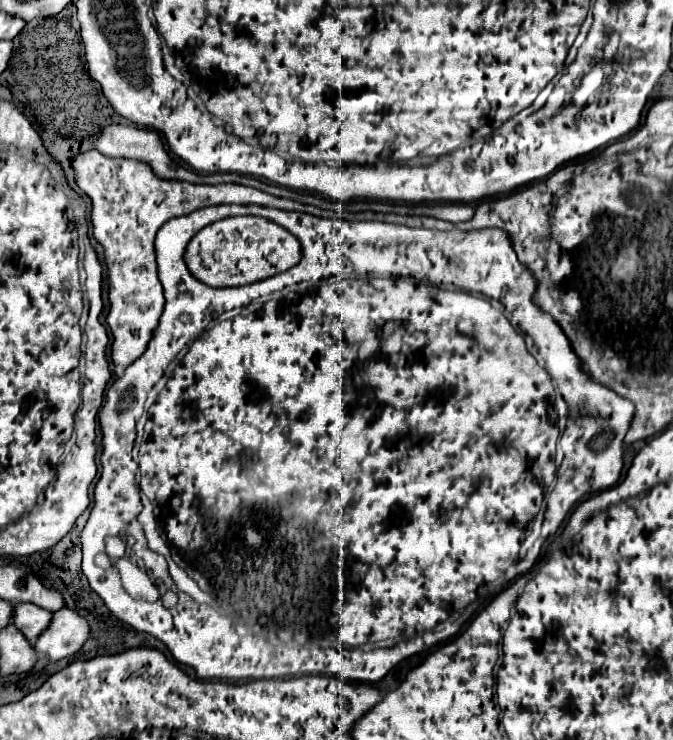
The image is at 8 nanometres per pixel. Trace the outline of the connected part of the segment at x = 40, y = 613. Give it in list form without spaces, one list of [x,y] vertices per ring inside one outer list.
[[[20,602],[14,606],[14,614],[12,614],[12,624],[28,638],[34,640],[50,622],[52,612],[36,606],[36,604],[28,604],[28,602]]]

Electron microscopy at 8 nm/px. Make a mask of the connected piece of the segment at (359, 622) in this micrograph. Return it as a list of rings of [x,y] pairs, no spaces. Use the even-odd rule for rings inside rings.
[[[218,204],[218,206],[206,206],[206,208],[200,208],[200,210],[194,210],[194,212],[190,212],[190,214],[188,214],[188,216],[178,216],[178,218],[172,218],[172,220],[168,220],[168,222],[166,222],[166,224],[164,224],[164,226],[162,226],[162,228],[160,228],[160,230],[158,230],[158,234],[156,234],[156,262],[158,262],[158,274],[160,274],[160,282],[162,282],[162,288],[164,288],[164,298],[166,298],[166,306],[164,306],[164,312],[162,312],[162,316],[160,316],[160,322],[158,322],[158,326],[156,326],[156,330],[154,330],[154,332],[152,332],[152,338],[150,338],[150,342],[148,342],[148,346],[146,346],[146,352],[144,352],[144,354],[142,354],[142,356],[140,356],[140,358],[138,358],[138,360],[134,360],[134,362],[132,362],[132,364],[130,364],[130,366],[128,366],[128,368],[126,368],[126,370],[124,370],[124,374],[122,374],[122,376],[120,376],[120,378],[118,378],[118,380],[116,380],[116,382],[114,382],[114,384],[112,384],[112,386],[110,386],[110,388],[108,388],[108,392],[106,392],[106,402],[104,402],[104,406],[102,406],[102,410],[100,410],[100,414],[98,414],[98,420],[100,420],[100,434],[102,434],[102,440],[100,440],[100,446],[102,446],[102,456],[100,456],[100,462],[102,462],[102,476],[100,476],[100,480],[98,480],[98,484],[96,484],[96,488],[94,488],[94,508],[92,508],[92,514],[90,514],[90,518],[88,518],[88,522],[86,522],[86,526],[84,526],[84,530],[82,530],[82,572],[84,572],[84,576],[86,576],[86,578],[88,578],[88,582],[90,582],[90,586],[92,586],[92,590],[94,590],[94,592],[96,592],[96,594],[98,594],[98,596],[100,596],[100,598],[102,598],[102,600],[104,600],[104,604],[106,604],[106,606],[108,606],[108,610],[110,610],[110,612],[112,612],[112,614],[114,614],[114,616],[116,616],[116,618],[118,618],[118,620],[122,620],[122,622],[126,622],[126,624],[130,624],[130,626],[134,626],[134,628],[136,628],[136,630],[140,630],[140,632],[148,632],[148,634],[152,634],[152,636],[154,636],[154,638],[158,638],[158,640],[162,640],[162,642],[164,642],[164,644],[166,644],[166,646],[168,646],[168,650],[170,650],[170,652],[172,652],[172,656],[174,656],[174,658],[176,658],[176,660],[178,660],[178,663],[180,663],[180,664],[186,664],[186,666],[190,666],[190,668],[194,668],[194,672],[196,672],[196,676],[198,676],[198,678],[199,678],[199,679],[202,679],[202,680],[208,680],[208,679],[209,679],[209,680],[211,680],[211,679],[212,679],[212,680],[222,680],[222,681],[223,681],[223,680],[226,680],[226,681],[228,681],[228,680],[229,680],[229,681],[240,681],[240,680],[260,680],[260,678],[286,678],[286,676],[300,676],[300,674],[326,674],[326,676],[338,676],[338,678],[342,678],[342,680],[348,680],[348,682],[378,682],[378,680],[382,680],[382,678],[384,678],[384,676],[386,676],[386,674],[388,674],[388,672],[390,672],[390,670],[392,670],[392,668],[394,668],[394,666],[396,666],[396,664],[398,664],[398,662],[402,662],[402,660],[404,660],[404,658],[408,658],[408,656],[412,656],[412,654],[416,654],[416,652],[422,652],[422,650],[428,650],[428,648],[432,648],[432,646],[438,646],[438,644],[442,644],[442,642],[444,642],[444,640],[448,640],[448,638],[452,638],[452,636],[454,636],[454,634],[452,634],[452,632],[454,632],[454,630],[456,630],[456,632],[458,632],[458,630],[460,630],[460,624],[464,624],[464,622],[468,622],[468,618],[472,618],[472,616],[474,616],[474,614],[476,614],[476,612],[478,612],[478,608],[470,608],[470,606],[474,606],[474,604],[478,604],[478,598],[480,598],[480,600],[482,600],[482,598],[484,598],[484,594],[488,594],[488,590],[490,590],[490,588],[492,588],[492,584],[494,584],[494,582],[496,582],[496,580],[498,580],[498,578],[502,578],[502,576],[504,576],[504,574],[506,574],[506,570],[508,570],[508,568],[510,568],[510,566],[512,566],[512,568],[510,568],[510,570],[508,570],[508,578],[510,578],[510,580],[512,580],[512,578],[516,578],[516,576],[520,576],[520,575],[522,575],[522,574],[525,574],[525,573],[526,573],[526,572],[528,572],[528,571],[530,571],[530,570],[531,570],[531,569],[532,569],[532,566],[534,566],[534,562],[536,562],[536,558],[538,558],[538,554],[540,554],[540,546],[542,546],[542,544],[544,544],[544,540],[547,540],[547,539],[548,539],[548,538],[549,538],[549,537],[551,537],[551,536],[554,536],[554,535],[555,535],[555,534],[556,534],[556,533],[557,533],[557,531],[558,531],[558,528],[560,528],[560,526],[561,526],[561,524],[562,524],[562,523],[563,523],[563,522],[564,522],[564,518],[566,518],[566,514],[568,514],[568,510],[570,510],[570,508],[572,508],[572,506],[574,506],[574,504],[576,504],[576,502],[578,502],[578,500],[582,500],[582,498],[584,498],[584,496],[590,496],[590,494],[596,494],[596,492],[602,492],[602,490],[606,490],[606,488],[610,488],[610,486],[614,486],[614,484],[616,484],[616,482],[618,482],[618,478],[620,478],[620,472],[622,472],[622,464],[624,464],[624,460],[622,460],[622,456],[624,456],[624,450],[622,450],[622,440],[624,440],[624,436],[626,436],[626,432],[628,432],[628,428],[630,428],[630,422],[632,422],[632,418],[634,418],[634,410],[636,410],[636,408],[634,408],[634,404],[632,404],[632,402],[630,402],[630,400],[626,400],[626,398],[620,398],[620,396],[618,396],[618,394],[614,394],[614,392],[612,392],[612,390],[610,390],[610,388],[606,388],[606,386],[600,386],[600,384],[596,384],[596,382],[594,382],[594,380],[592,380],[592,378],[590,378],[590,376],[588,376],[588,374],[586,374],[586,372],[584,372],[584,370],[582,370],[582,360],[580,360],[580,358],[578,358],[578,356],[576,356],[576,352],[574,352],[574,348],[572,348],[572,344],[570,344],[570,340],[568,340],[568,338],[566,338],[566,334],[564,334],[564,332],[562,332],[562,328],[560,328],[560,324],[558,324],[558,322],[556,322],[556,320],[554,320],[554,318],[552,318],[552,316],[550,316],[550,314],[548,314],[548,312],[544,312],[544,310],[540,310],[540,308],[538,308],[538,306],[536,306],[536,304],[534,304],[534,302],[532,302],[532,296],[534,296],[534,292],[536,292],[536,284],[538,284],[538,280],[536,280],[536,278],[534,278],[534,274],[532,274],[532,270],[528,270],[528,266],[526,266],[526,264],[522,264],[522,262],[520,262],[520,260],[518,260],[518,256],[516,256],[516,252],[514,252],[514,248],[512,248],[512,242],[510,242],[510,236],[508,236],[508,232],[504,232],[504,230],[500,230],[500,228],[482,228],[482,230],[470,230],[470,232],[466,232],[466,230],[460,230],[460,228],[452,228],[452,230],[444,230],[444,232],[442,232],[442,230],[428,230],[428,228],[410,228],[410,226],[402,226],[402,224],[390,224],[390,222],[378,222],[378,220],[340,220],[340,218],[318,218],[318,216],[312,216],[312,214],[304,214],[304,212],[286,212],[286,210],[278,210],[278,208],[268,208],[268,206],[256,206],[256,204],[254,204],[254,206],[252,206],[252,204]],[[240,214],[250,214],[250,216],[262,216],[262,218],[266,218],[266,220],[272,220],[272,222],[276,222],[276,224],[280,224],[280,226],[282,226],[282,228],[286,228],[286,230],[288,230],[288,232],[290,232],[290,234],[294,234],[294,236],[296,236],[296,238],[298,238],[298,240],[300,240],[300,246],[302,246],[302,260],[300,260],[300,262],[298,262],[298,264],[296,264],[296,266],[292,266],[292,268],[290,268],[290,270],[286,270],[286,272],[282,272],[282,274],[276,274],[276,276],[270,276],[270,278],[266,278],[266,280],[260,280],[260,282],[256,282],[256,284],[248,284],[248,286],[238,286],[238,288],[210,288],[210,286],[206,286],[206,284],[204,284],[204,282],[200,282],[200,280],[198,280],[198,278],[194,278],[194,276],[192,276],[192,272],[190,272],[190,270],[188,270],[188,266],[186,266],[186,262],[184,262],[184,250],[186,250],[186,246],[188,246],[188,242],[190,242],[190,240],[192,240],[192,238],[194,238],[194,234],[196,234],[196,232],[198,232],[198,230],[202,230],[202,228],[204,228],[204,226],[208,226],[208,224],[212,224],[212,222],[216,222],[216,220],[222,220],[222,218],[228,218],[228,216],[240,216]],[[312,288],[314,288],[314,289],[315,289],[315,290],[316,290],[316,291],[317,291],[317,292],[319,292],[319,293],[320,293],[320,294],[312,294],[312,298],[274,298],[274,296],[272,296],[272,294],[274,294],[274,292],[280,292],[280,291],[281,291],[281,292],[284,292],[284,291],[285,291],[285,290],[288,290],[288,292],[291,292],[291,293],[292,293],[292,292],[293,292],[293,293],[294,293],[294,292],[295,292],[295,293],[296,293],[296,294],[297,294],[297,296],[298,296],[298,295],[299,295],[299,296],[301,296],[301,297],[302,297],[302,296],[305,296],[305,295],[306,295],[306,294],[308,294],[308,292],[309,292],[309,290],[310,290],[310,289],[312,289]],[[500,302],[502,302],[502,304],[504,304],[504,308],[506,308],[506,310],[508,310],[508,312],[510,312],[510,316],[514,316],[514,320],[516,320],[516,324],[518,324],[518,328],[520,328],[520,330],[522,330],[522,332],[524,332],[524,334],[528,334],[528,336],[530,336],[530,338],[532,338],[532,340],[534,340],[534,344],[536,344],[536,348],[538,348],[538,356],[540,356],[540,358],[542,358],[542,360],[544,360],[544,366],[546,366],[546,370],[548,370],[548,372],[546,372],[546,370],[542,370],[542,368],[540,368],[540,366],[538,366],[538,362],[536,362],[536,360],[534,360],[534,356],[532,356],[532,354],[530,354],[530,352],[528,352],[528,350],[526,350],[526,344],[524,344],[524,338],[522,338],[522,336],[520,336],[520,334],[518,334],[518,332],[516,332],[516,330],[514,330],[514,328],[512,328],[512,324],[510,324],[510,320],[506,320],[506,322],[504,322],[504,320],[502,320],[502,318],[500,318],[500,316],[502,316],[502,314],[500,314],[500,310],[504,310],[504,308],[503,308],[503,305],[502,305],[502,304],[501,304],[501,303],[500,303]],[[182,314],[188,314],[188,316],[190,316],[190,322],[182,322],[182,320],[180,320],[180,316],[182,316]],[[178,354],[180,354],[180,358],[178,358],[178,360],[176,360],[176,366],[174,366],[174,370],[172,370],[172,374],[170,374],[170,376],[168,376],[168,380],[166,380],[166,384],[164,384],[164,388],[162,388],[162,390],[160,390],[160,394],[158,394],[158,398],[156,398],[156,402],[154,402],[154,404],[152,404],[152,406],[150,406],[150,412],[148,412],[148,422],[147,422],[147,409],[146,409],[146,411],[145,411],[145,412],[144,412],[144,402],[146,402],[146,398],[148,398],[148,392],[150,392],[150,390],[152,390],[152,388],[154,388],[154,386],[156,386],[156,384],[158,384],[158,380],[160,380],[160,378],[162,378],[162,376],[164,376],[164,372],[166,372],[166,368],[168,368],[168,364],[170,364],[170,362],[172,362],[172,360],[174,360],[174,358],[176,358],[176,356],[178,356]],[[139,448],[140,448],[140,458],[138,458],[138,464],[136,464],[136,462],[134,462],[134,460],[133,460],[133,458],[132,458],[132,456],[133,456],[133,457],[138,457],[138,450],[139,450]],[[138,466],[140,466],[140,474],[142,474],[142,480],[140,480],[140,486],[142,486],[142,492],[144,492],[144,494],[146,494],[146,496],[148,496],[148,498],[147,498],[147,497],[145,497],[145,496],[143,496],[143,498],[142,498],[142,500],[141,500],[141,496],[140,496],[140,491],[139,491],[139,488],[138,488],[138,485],[137,485],[137,483],[136,483],[136,480],[134,480],[134,474],[136,474],[136,468],[138,468]],[[136,520],[140,520],[140,523],[139,523],[139,522],[138,522],[138,524],[142,524],[142,527],[141,527],[141,525],[140,525],[140,526],[138,526],[138,530],[142,530],[142,528],[144,528],[144,533],[143,533],[143,530],[142,530],[142,536],[144,536],[144,534],[146,534],[146,540],[148,540],[148,548],[150,548],[150,550],[154,550],[154,552],[158,552],[158,554],[162,554],[162,555],[160,555],[160,556],[166,556],[166,562],[168,562],[168,572],[170,572],[170,576],[172,576],[172,580],[174,580],[174,582],[176,582],[176,586],[178,586],[178,590],[180,590],[180,592],[184,592],[184,594],[188,594],[188,596],[190,596],[190,598],[194,598],[194,600],[196,600],[196,602],[198,602],[198,604],[184,604],[184,602],[180,602],[180,604],[176,604],[176,606],[172,606],[172,608],[164,608],[164,606],[144,606],[144,602],[142,602],[142,598],[134,598],[134,596],[130,596],[130,594],[128,594],[128,592],[126,592],[126,590],[124,590],[124,586],[122,586],[122,580],[120,580],[120,574],[118,574],[118,570],[116,570],[116,568],[114,568],[114,566],[110,566],[110,568],[106,568],[106,570],[104,570],[104,568],[100,568],[100,566],[96,566],[96,562],[94,562],[94,558],[96,558],[96,554],[102,554],[102,552],[104,552],[104,550],[106,550],[106,538],[110,538],[110,536],[118,536],[118,534],[120,534],[120,532],[122,532],[122,530],[128,530],[128,528],[130,528],[130,526],[132,526],[132,524],[134,524],[134,522],[136,522]],[[156,524],[158,524],[158,526],[160,526],[160,534],[162,534],[162,536],[164,536],[164,538],[166,538],[166,544],[168,544],[168,546],[170,546],[170,548],[172,548],[172,558],[170,558],[170,550],[168,550],[168,546],[164,546],[164,540],[162,540],[162,538],[160,538],[160,534],[158,534],[158,530],[156,530]],[[248,530],[256,530],[256,534],[260,534],[260,536],[262,536],[262,538],[256,538],[256,542],[252,542],[252,548],[244,548],[244,538],[248,538]],[[286,544],[288,544],[288,546],[292,546],[292,552],[286,552]],[[242,598],[256,598],[256,626],[253,626],[253,627],[250,627],[250,628],[248,628],[248,630],[246,630],[246,628],[244,628],[244,626],[236,626],[236,624],[234,624],[234,622],[232,622],[232,620],[230,620],[230,618],[228,618],[228,616],[224,616],[224,614],[222,614],[222,612],[220,612],[220,610],[218,610],[218,606],[217,606],[217,607],[216,607],[216,602],[214,602],[214,600],[238,600],[238,602],[240,602],[240,600],[242,600]],[[452,616],[460,616],[460,620],[456,620],[456,622],[458,622],[458,628],[438,628],[438,626],[444,626],[444,624],[446,624],[446,622],[448,622],[448,620],[452,620]],[[388,640],[396,640],[396,644],[392,644],[392,646],[388,646],[388,648],[380,648],[380,646],[382,646],[382,644],[384,644],[384,642],[388,642]]]

